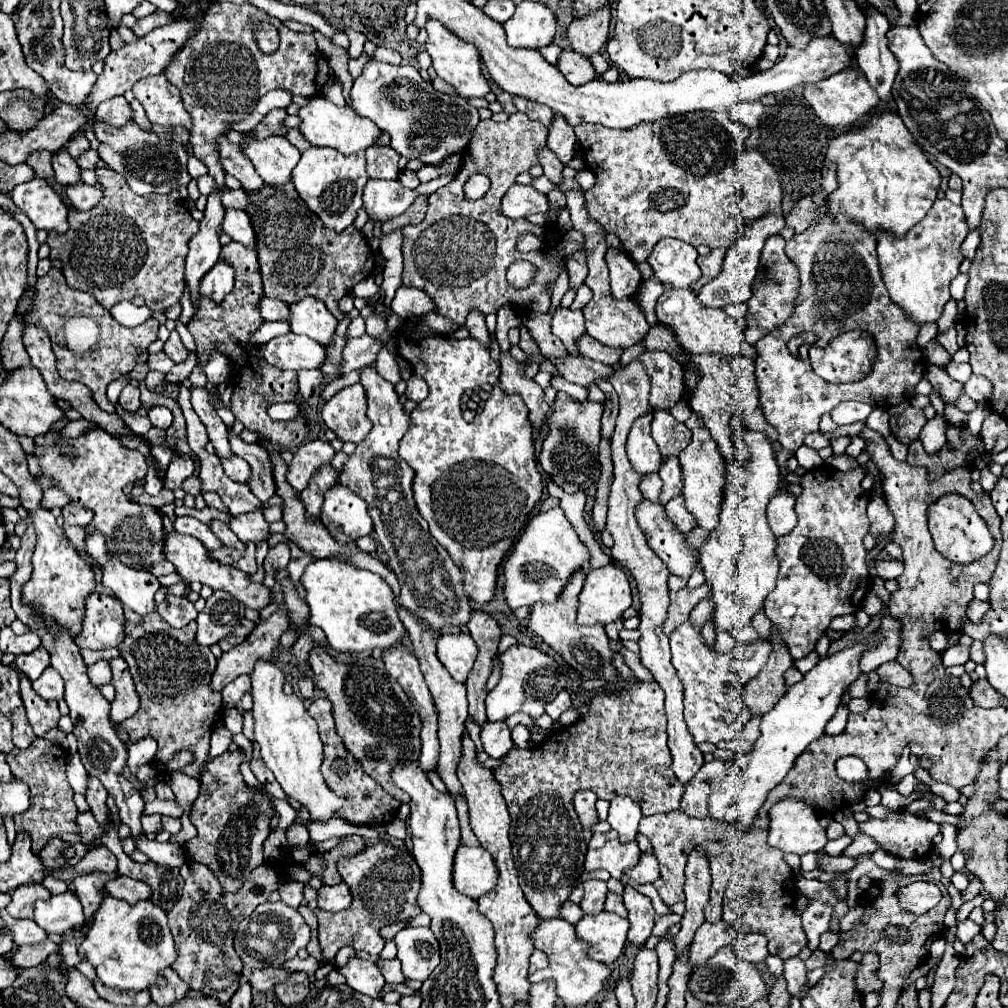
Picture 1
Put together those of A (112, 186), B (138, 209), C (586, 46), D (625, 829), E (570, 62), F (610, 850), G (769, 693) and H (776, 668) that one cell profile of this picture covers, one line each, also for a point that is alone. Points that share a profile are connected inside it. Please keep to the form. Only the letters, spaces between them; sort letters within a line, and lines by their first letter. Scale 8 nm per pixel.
A B
C
D
E
F
G H

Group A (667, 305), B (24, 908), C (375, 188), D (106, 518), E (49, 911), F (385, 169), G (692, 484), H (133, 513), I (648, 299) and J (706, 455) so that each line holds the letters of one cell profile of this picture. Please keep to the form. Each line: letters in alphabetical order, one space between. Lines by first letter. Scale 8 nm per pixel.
A
B
C
D H
E
F
G J
I

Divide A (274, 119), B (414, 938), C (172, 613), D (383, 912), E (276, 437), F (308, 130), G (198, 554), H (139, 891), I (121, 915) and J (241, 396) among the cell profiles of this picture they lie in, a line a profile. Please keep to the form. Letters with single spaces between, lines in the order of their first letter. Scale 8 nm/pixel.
A
B
C
D
E J
F
G
H
I

